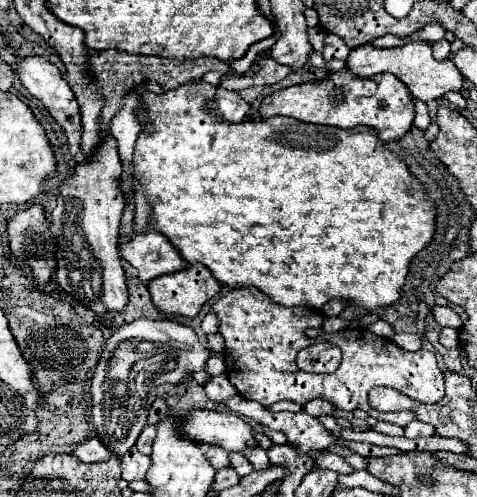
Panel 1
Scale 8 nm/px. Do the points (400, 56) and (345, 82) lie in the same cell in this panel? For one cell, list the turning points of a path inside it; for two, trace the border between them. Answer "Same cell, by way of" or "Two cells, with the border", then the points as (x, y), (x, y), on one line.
Two cells, with the border (327, 73), (349, 69), (350, 72), (359, 75), (359, 77), (370, 77), (387, 72), (396, 75), (405, 84), (405, 87), (409, 89), (414, 99)

